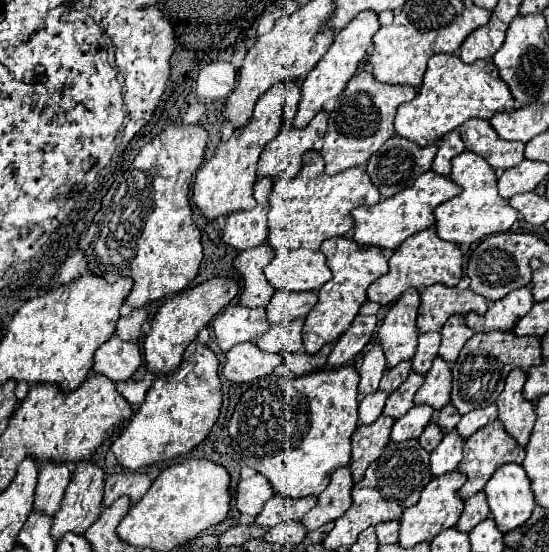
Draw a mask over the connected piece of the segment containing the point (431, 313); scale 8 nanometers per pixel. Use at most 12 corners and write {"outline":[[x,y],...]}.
{"outline":[[433,284],[421,292],[419,332],[439,332],[453,316],[485,314],[487,300]]}

